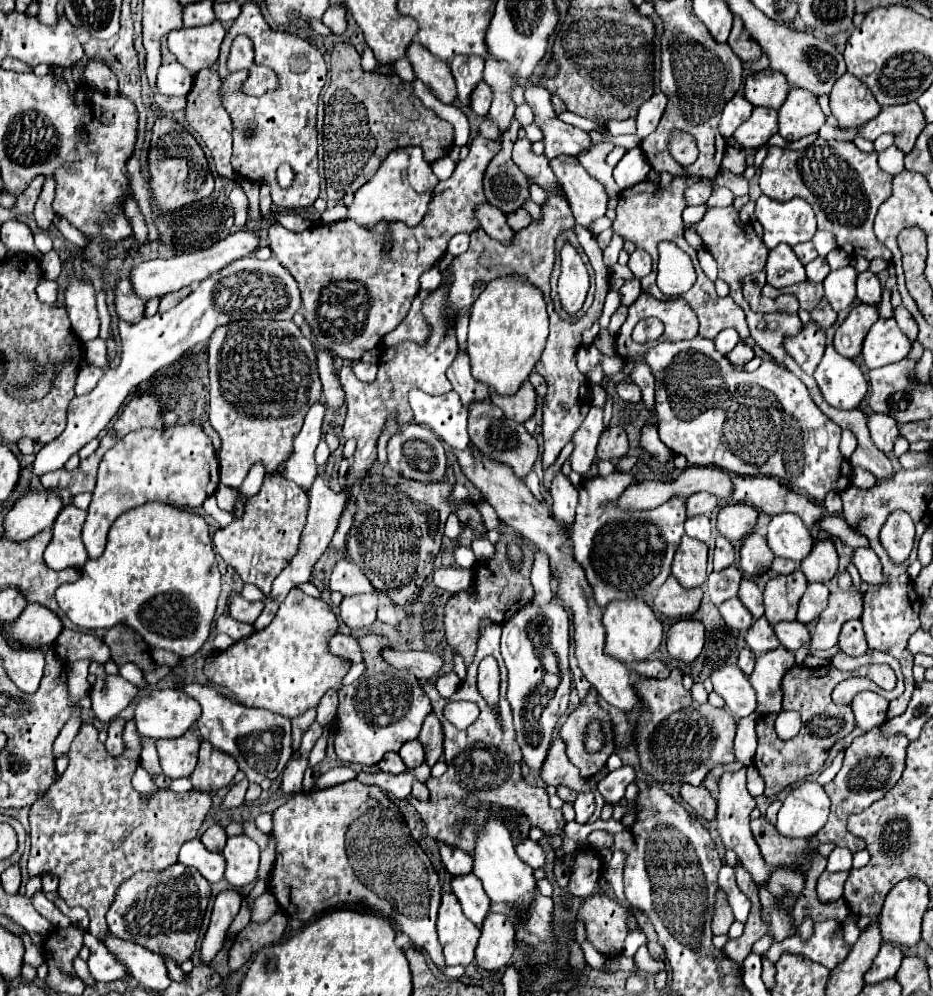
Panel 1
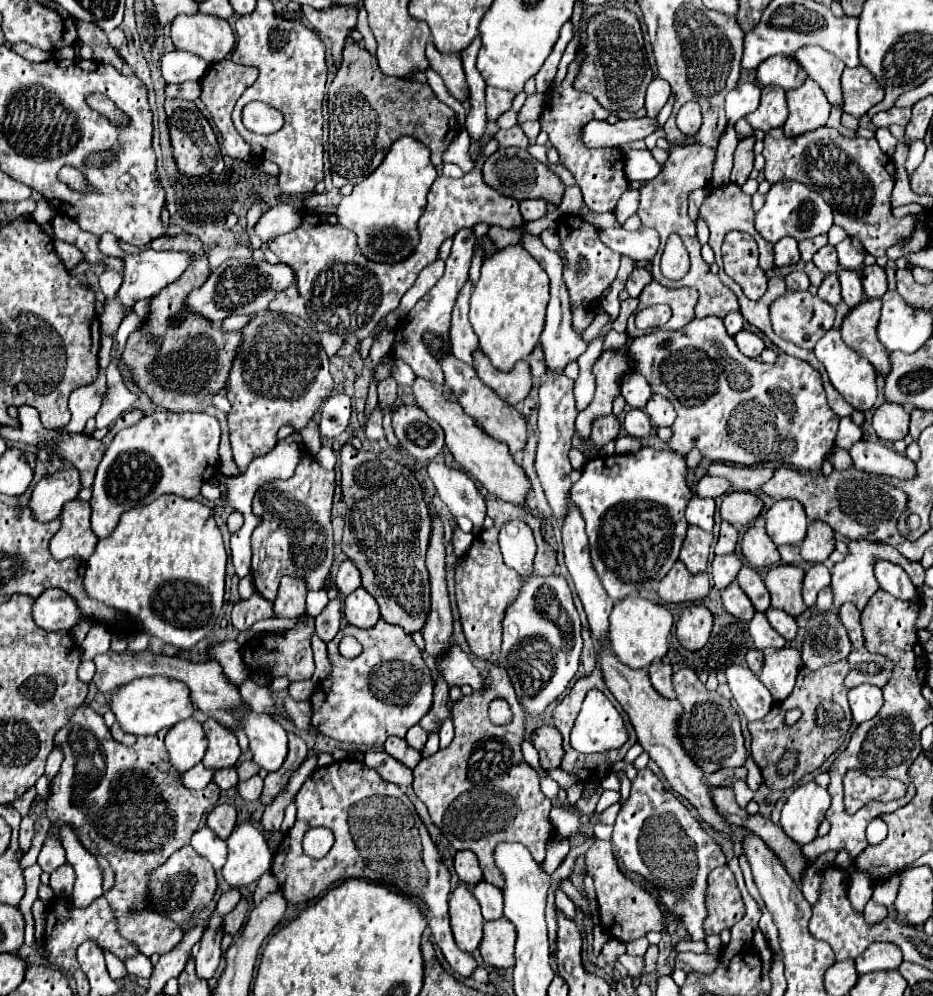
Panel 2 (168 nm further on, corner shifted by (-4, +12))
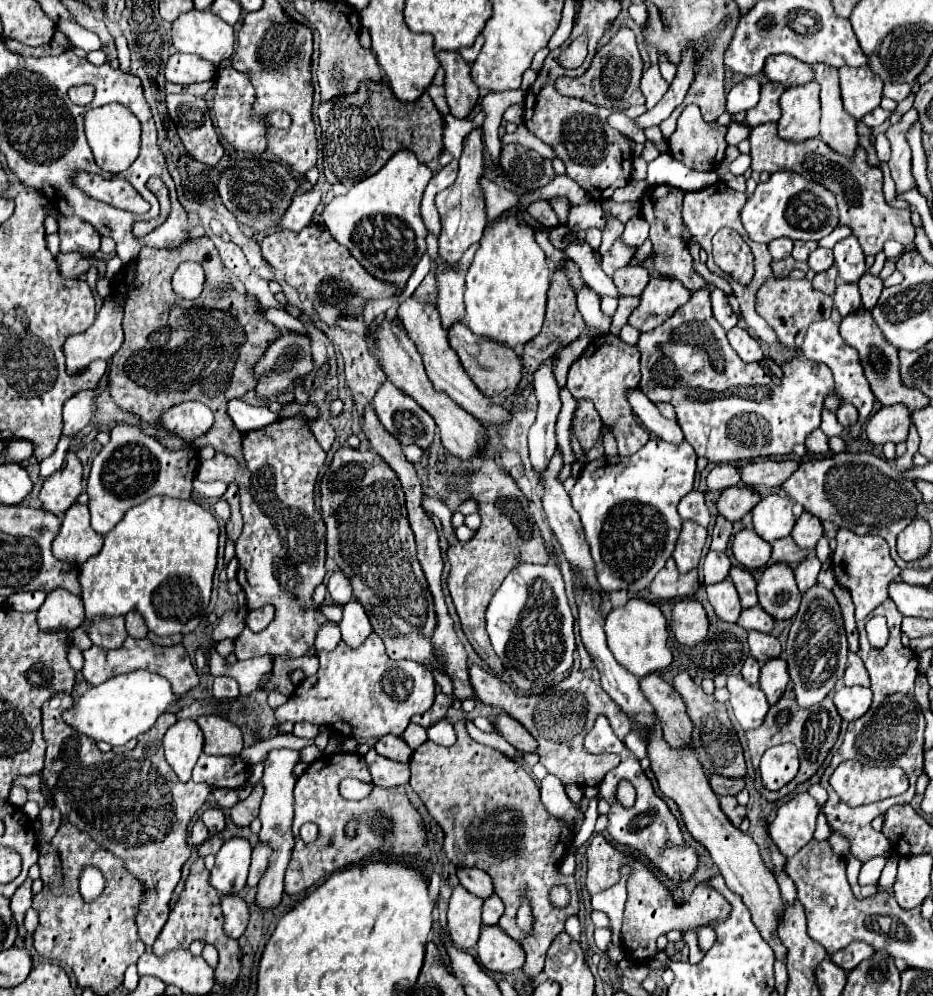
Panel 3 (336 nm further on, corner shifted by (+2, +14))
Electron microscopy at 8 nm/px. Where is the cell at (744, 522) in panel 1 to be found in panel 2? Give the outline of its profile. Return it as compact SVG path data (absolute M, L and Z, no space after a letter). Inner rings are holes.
M730 491L722 497L720 515L734 527L744 527L752 523L762 511L762 499L748 491Z

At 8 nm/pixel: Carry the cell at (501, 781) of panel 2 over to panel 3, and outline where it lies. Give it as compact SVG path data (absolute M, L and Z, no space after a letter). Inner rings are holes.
M466 719L456 721L454 729L458 739L452 747L440 747L426 741L414 751L410 759L410 787L418 793L428 813L442 827L448 859L454 865L484 869L492 877L494 891L506 907L498 925L510 937L520 941L526 953L522 971L536 979L544 967L550 943L564 931L566 917L578 913L574 877L562 877L558 873L558 861L562 861L562 855L568 853L572 837L570 831L568 837L564 837L564 823L548 815L540 801L536 781L522 765L498 749L474 741L466 731ZM556 885L564 885L570 891L570 903L564 909L550 903L550 891ZM522 889L528 889L534 913L534 929L528 937L524 937L514 923L518 895Z

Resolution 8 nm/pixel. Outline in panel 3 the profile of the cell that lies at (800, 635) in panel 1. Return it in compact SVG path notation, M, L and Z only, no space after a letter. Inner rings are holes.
M758 605L744 609L738 619L738 625L742 625L746 631L754 629L754 631L762 631L762 633L770 633L774 629L774 623L776 623L776 619L768 617L768 613L764 613L764 609L760 609Z

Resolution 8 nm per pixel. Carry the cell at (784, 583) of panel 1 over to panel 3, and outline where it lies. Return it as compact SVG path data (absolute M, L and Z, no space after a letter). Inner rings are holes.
M772 563L758 581L760 607L774 619L792 619L800 607L802 593L796 587L794 573L788 565Z

